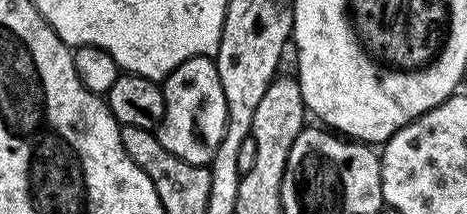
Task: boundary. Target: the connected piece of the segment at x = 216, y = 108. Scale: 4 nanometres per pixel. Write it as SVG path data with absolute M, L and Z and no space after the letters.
M201 55L176 65L176 69L172 69L170 76L161 80L160 86L164 93L164 117L162 124L156 128L160 145L164 145L164 149L168 149L168 153L176 153L176 157L180 157L180 161L188 161L192 165L201 167L207 166L212 161L216 149L220 149L220 141L224 137L226 128L224 89L220 89L220 73L216 73L213 58Z

